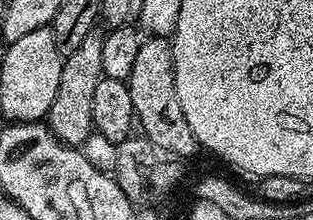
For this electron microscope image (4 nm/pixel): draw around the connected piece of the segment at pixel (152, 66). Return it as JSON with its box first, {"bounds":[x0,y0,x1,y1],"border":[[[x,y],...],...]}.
{"bounds":[127,36,199,160],"border":[[[149,36],[142,41],[139,56],[135,56],[135,68],[127,79],[131,92],[131,104],[139,130],[152,143],[159,144],[182,160],[189,160],[199,143],[183,116],[183,104],[179,104],[179,92],[175,88],[173,71],[173,48],[166,39]]]}

